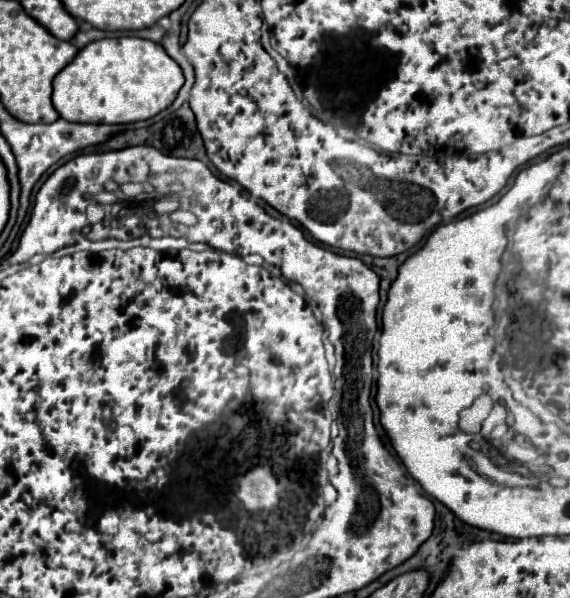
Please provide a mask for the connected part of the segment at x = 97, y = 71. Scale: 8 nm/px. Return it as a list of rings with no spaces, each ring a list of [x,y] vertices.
[[[138,37],[100,39],[80,49],[76,59],[56,75],[52,101],[68,121],[136,123],[170,107],[182,85],[182,69],[162,45]]]

